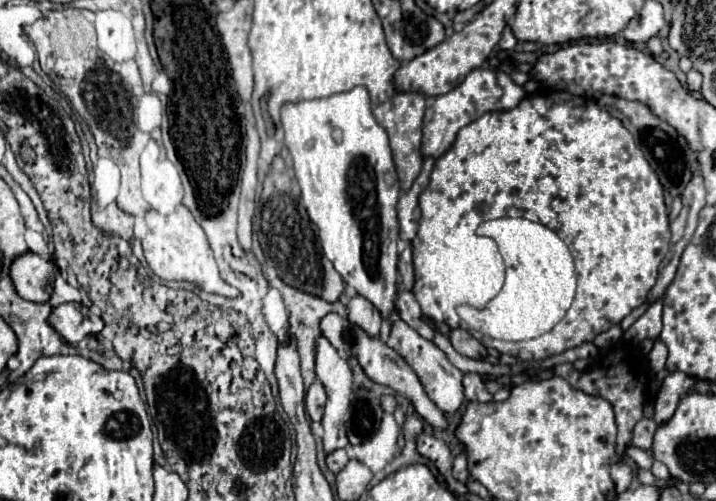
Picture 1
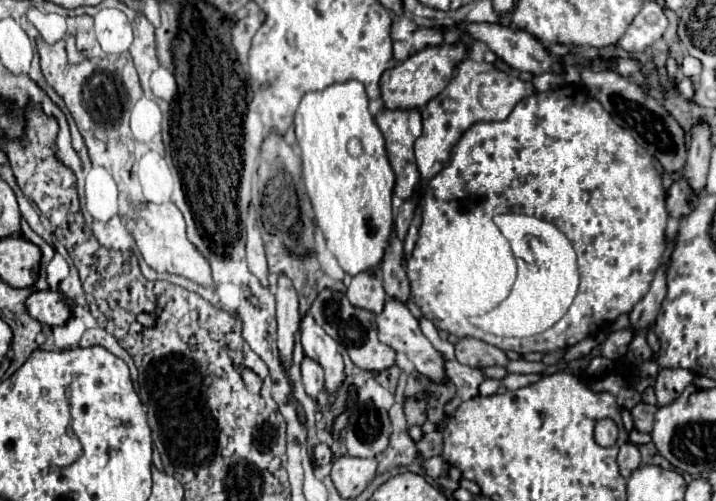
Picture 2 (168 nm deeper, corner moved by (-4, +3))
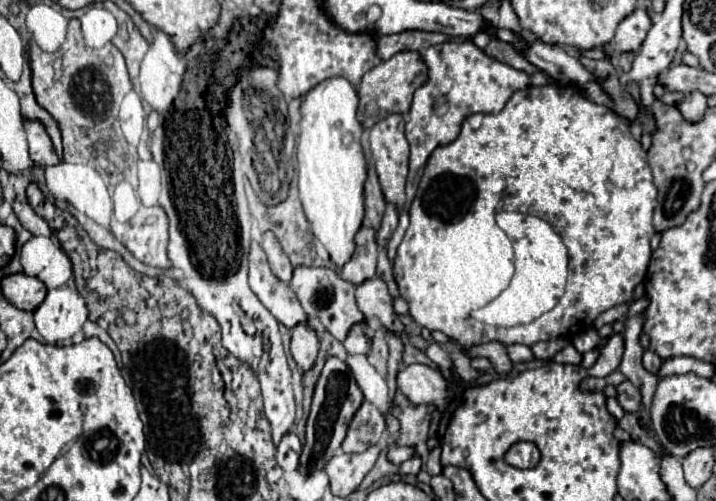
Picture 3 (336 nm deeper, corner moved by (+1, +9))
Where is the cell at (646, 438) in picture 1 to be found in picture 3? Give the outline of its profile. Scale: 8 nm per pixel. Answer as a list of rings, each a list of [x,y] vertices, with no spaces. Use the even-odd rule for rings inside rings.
[[[623,381],[623,383],[617,387],[617,391],[619,391],[617,401],[619,401],[619,405],[621,405],[627,413],[637,413],[637,411],[641,409],[641,393],[639,393],[639,389],[633,387],[629,381]]]

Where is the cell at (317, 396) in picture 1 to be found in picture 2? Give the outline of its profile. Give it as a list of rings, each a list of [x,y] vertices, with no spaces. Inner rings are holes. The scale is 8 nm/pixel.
[[[304,355],[300,367],[302,367],[302,383],[306,387],[306,393],[310,397],[316,397],[324,389],[324,369],[308,355]]]

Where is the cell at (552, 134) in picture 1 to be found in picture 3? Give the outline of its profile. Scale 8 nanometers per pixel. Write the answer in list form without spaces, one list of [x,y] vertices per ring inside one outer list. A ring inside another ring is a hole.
[[[531,85],[527,89],[521,89],[521,91],[513,93],[513,97],[507,101],[507,105],[503,107],[501,113],[497,113],[497,115],[477,113],[477,115],[467,117],[463,127],[461,127],[461,135],[451,145],[437,147],[433,151],[433,155],[427,161],[425,173],[421,177],[417,197],[413,199],[413,205],[409,209],[411,225],[409,225],[409,229],[407,229],[399,249],[397,249],[393,277],[395,277],[397,285],[399,285],[401,297],[409,303],[411,317],[419,325],[427,327],[429,331],[443,331],[447,337],[455,339],[461,345],[477,345],[477,343],[487,343],[487,341],[495,339],[495,341],[499,341],[503,345],[523,343],[523,345],[531,347],[537,341],[547,341],[547,339],[555,339],[555,337],[567,337],[569,339],[569,337],[585,331],[587,327],[591,327],[593,319],[597,315],[601,315],[603,311],[607,311],[607,309],[611,309],[615,305],[631,301],[635,287],[645,281],[647,265],[649,265],[649,259],[651,259],[651,245],[649,245],[649,241],[651,241],[651,235],[655,233],[653,223],[651,223],[655,205],[657,205],[657,189],[655,189],[653,175],[651,175],[651,169],[649,169],[649,163],[647,163],[647,153],[643,151],[641,143],[631,137],[631,131],[629,131],[625,121],[621,121],[609,107],[597,105],[597,103],[589,101],[587,97],[579,95],[579,91],[575,87],[569,87],[569,85],[533,87]],[[499,209],[511,209],[511,211],[519,211],[519,213],[503,211],[503,213],[499,213],[495,217],[495,213]]]

